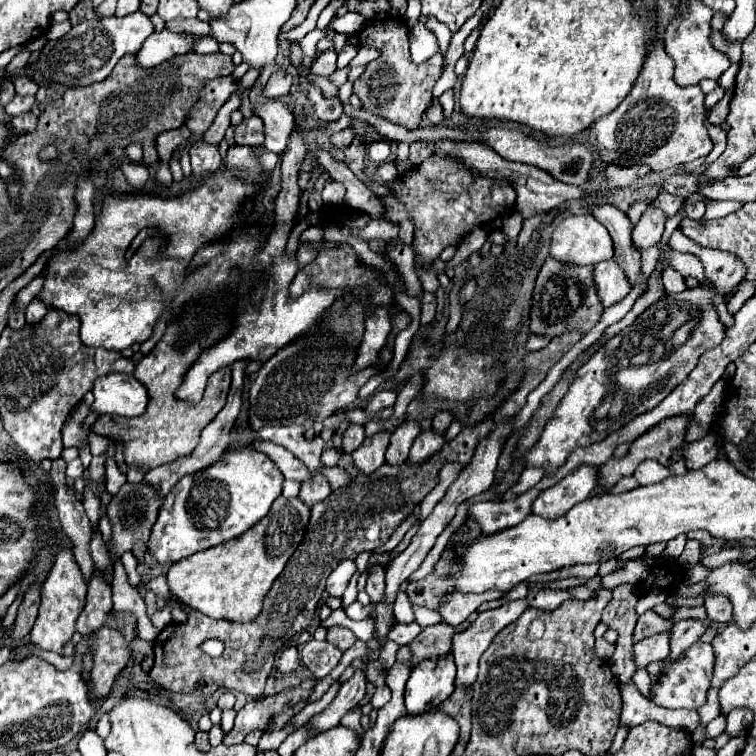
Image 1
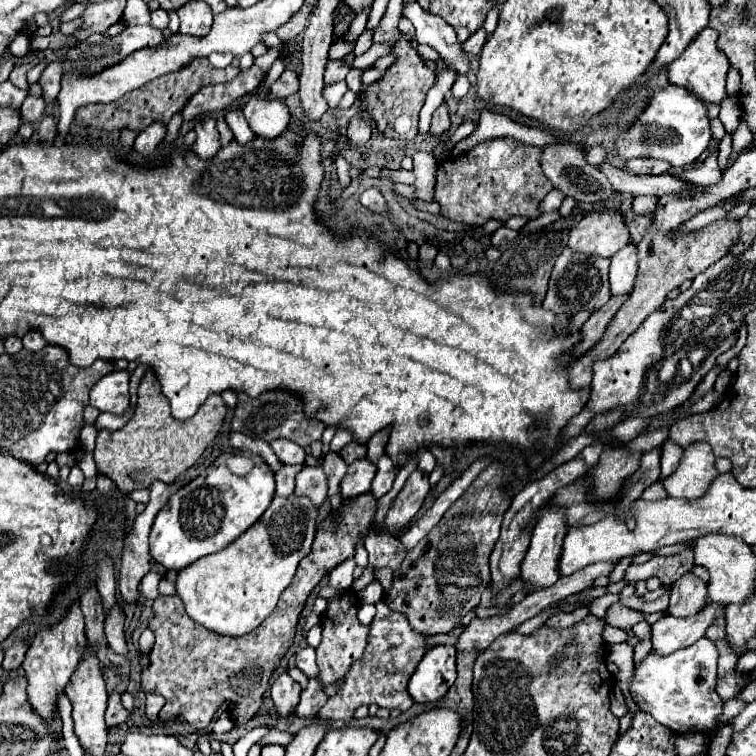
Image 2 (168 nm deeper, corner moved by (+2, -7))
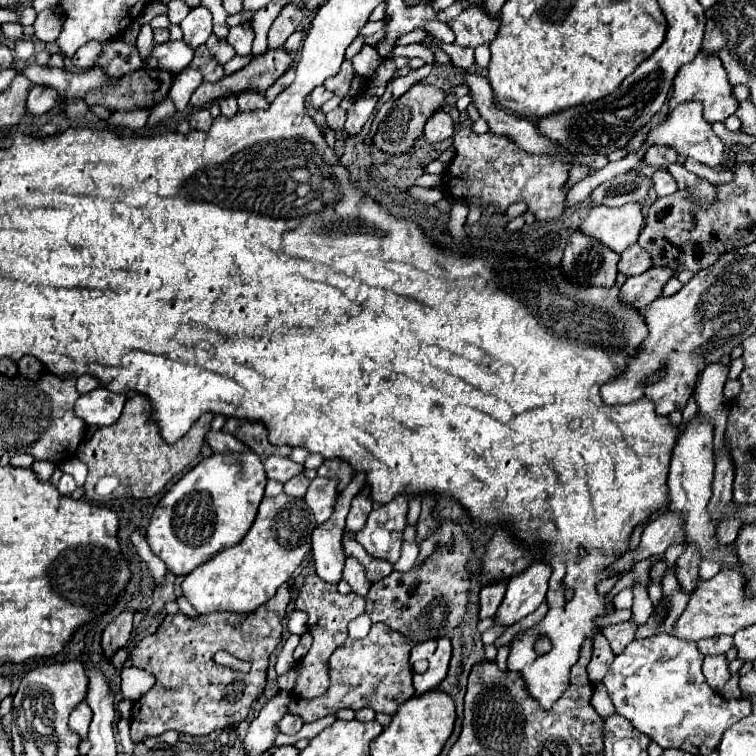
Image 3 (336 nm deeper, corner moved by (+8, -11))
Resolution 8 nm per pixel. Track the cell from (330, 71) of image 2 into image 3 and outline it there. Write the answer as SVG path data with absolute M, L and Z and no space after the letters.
M343 61L341 71L333 79L325 81L325 89L329 89L335 95L347 97L347 93L351 89L351 83L353 83L353 77L355 77L355 69L353 69L351 61Z

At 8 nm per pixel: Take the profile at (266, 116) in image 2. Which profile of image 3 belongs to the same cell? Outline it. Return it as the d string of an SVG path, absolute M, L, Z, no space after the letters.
M243 91L237 95L237 101L239 101L241 111L255 111L255 109L267 109L269 107L265 95L259 91Z

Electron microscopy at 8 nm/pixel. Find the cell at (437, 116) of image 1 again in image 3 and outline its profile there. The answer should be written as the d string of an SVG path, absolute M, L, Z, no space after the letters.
M437 111L437 113L427 121L427 125L425 125L425 135L423 135L423 137L425 137L429 143L441 143L441 141L453 137L453 133L455 133L455 125L453 125L449 113Z

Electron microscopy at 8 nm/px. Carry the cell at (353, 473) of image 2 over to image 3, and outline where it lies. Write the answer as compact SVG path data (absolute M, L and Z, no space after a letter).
M315 477L311 481L311 485L305 493L305 503L311 507L317 523L325 523L331 517L333 503L337 499L335 487L337 487L337 483L333 483L333 479Z

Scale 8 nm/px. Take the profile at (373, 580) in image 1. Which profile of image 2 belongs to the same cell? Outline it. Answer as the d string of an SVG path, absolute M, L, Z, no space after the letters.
M379 599L375 603L377 615L371 623L369 639L365 653L359 661L351 665L351 671L345 675L345 683L341 691L335 697L329 697L329 701L319 709L317 717L321 719L321 713L329 713L327 719L339 719L345 723L353 721L353 713L361 705L376 704L381 708L401 709L407 711L413 705L413 699L407 693L407 681L413 675L417 663L425 655L425 637L411 629L407 615L393 611L385 599Z

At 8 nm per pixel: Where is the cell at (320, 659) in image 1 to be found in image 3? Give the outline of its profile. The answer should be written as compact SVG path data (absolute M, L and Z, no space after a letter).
M289 713L279 721L279 731L285 735L295 735L301 727L303 727L301 719L293 719L293 715L289 715Z

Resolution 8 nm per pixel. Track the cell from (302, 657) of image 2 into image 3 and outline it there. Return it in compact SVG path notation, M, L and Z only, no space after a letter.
M291 669L289 673L277 677L277 685L279 685L279 689L283 689L283 691L291 691L293 685L295 685L295 677L297 677L297 669Z

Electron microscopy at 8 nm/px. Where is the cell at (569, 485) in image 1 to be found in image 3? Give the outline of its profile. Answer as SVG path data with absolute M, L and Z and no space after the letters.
M535 561L523 571L523 575L515 575L507 583L505 599L495 613L495 625L511 627L533 613L545 601L549 575L551 567L543 561Z

